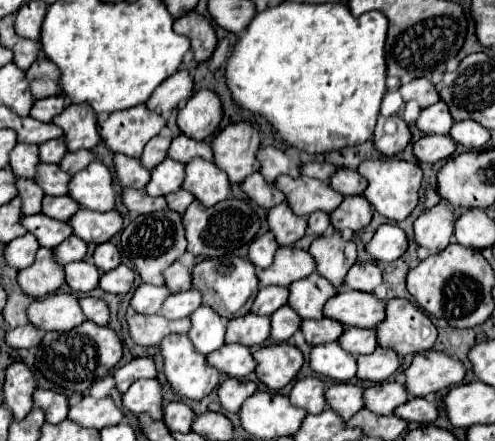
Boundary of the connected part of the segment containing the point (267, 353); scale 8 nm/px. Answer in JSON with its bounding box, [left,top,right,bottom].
[254,343,304,391]

